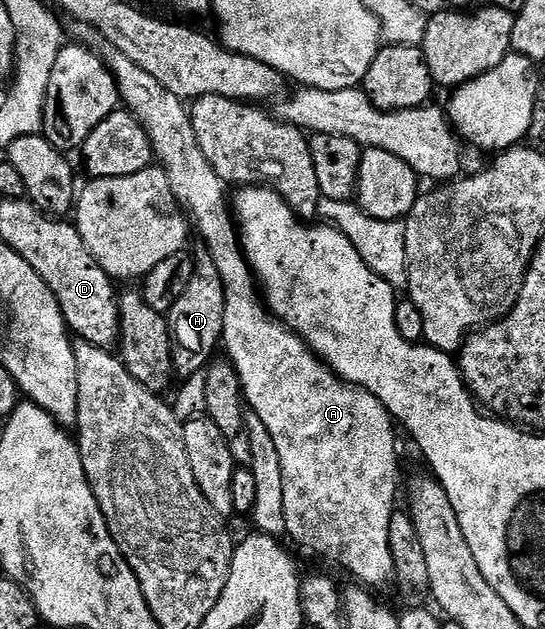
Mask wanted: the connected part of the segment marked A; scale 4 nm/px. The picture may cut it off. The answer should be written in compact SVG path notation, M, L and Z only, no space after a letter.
M107 48L105 52L104 60L118 85L121 104L144 127L150 146L154 148L157 164L168 175L168 183L172 183L172 195L176 195L189 220L198 224L201 244L212 255L216 271L220 271L220 279L224 283L221 348L224 353L226 349L225 356L240 375L247 406L268 427L276 445L283 471L285 536L291 537L300 548L343 565L352 576L363 581L359 581L363 586L386 585L389 581L391 584L396 577L396 549L390 546L390 524L394 521L394 500L398 497L398 441L394 438L394 418L376 395L361 389L359 385L348 384L333 373L325 361L315 355L298 338L298 334L282 324L260 300L256 278L242 251L228 193L226 197L228 185L212 169L212 164L208 163L200 149L196 131L190 122L187 102L160 87L160 83L156 83L144 67L138 67L132 59L128 59L128 55L112 48Z

